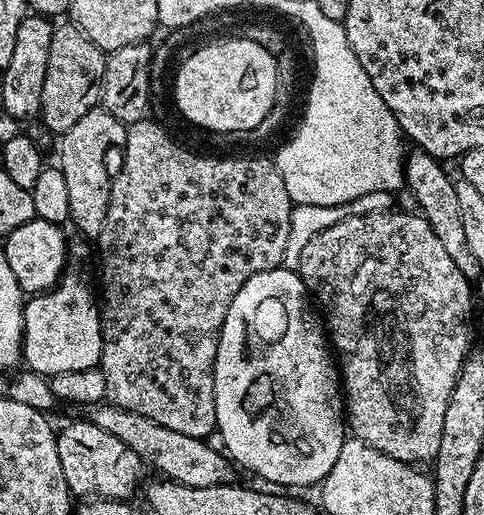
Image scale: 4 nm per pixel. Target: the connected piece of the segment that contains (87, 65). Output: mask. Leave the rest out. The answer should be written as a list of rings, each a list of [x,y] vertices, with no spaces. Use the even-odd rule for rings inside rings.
[[[65,24],[65,26],[57,25],[50,36],[50,57],[46,63],[46,81],[42,83],[42,104],[40,105],[39,121],[44,121],[44,126],[48,130],[53,130],[56,136],[66,132],[66,128],[70,128],[80,117],[86,116],[86,112],[90,112],[95,106],[100,105],[100,93],[102,92],[102,80],[104,79],[104,59],[105,51],[98,48],[98,44],[94,44],[94,40],[90,40],[90,36],[86,36],[86,32],[82,32],[77,26]]]

